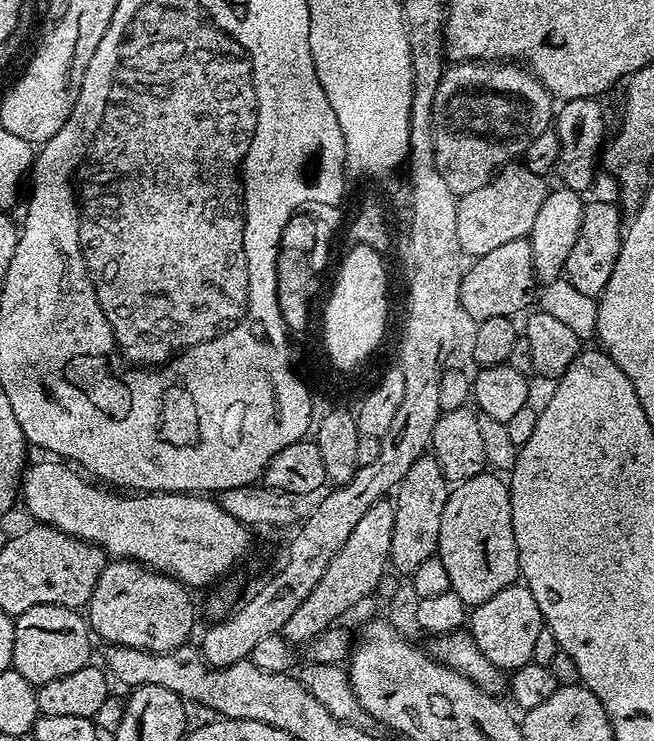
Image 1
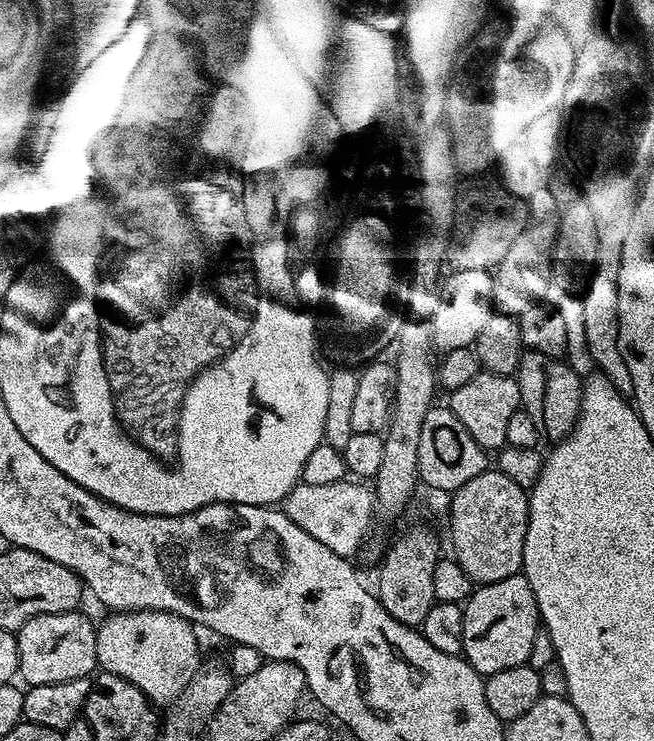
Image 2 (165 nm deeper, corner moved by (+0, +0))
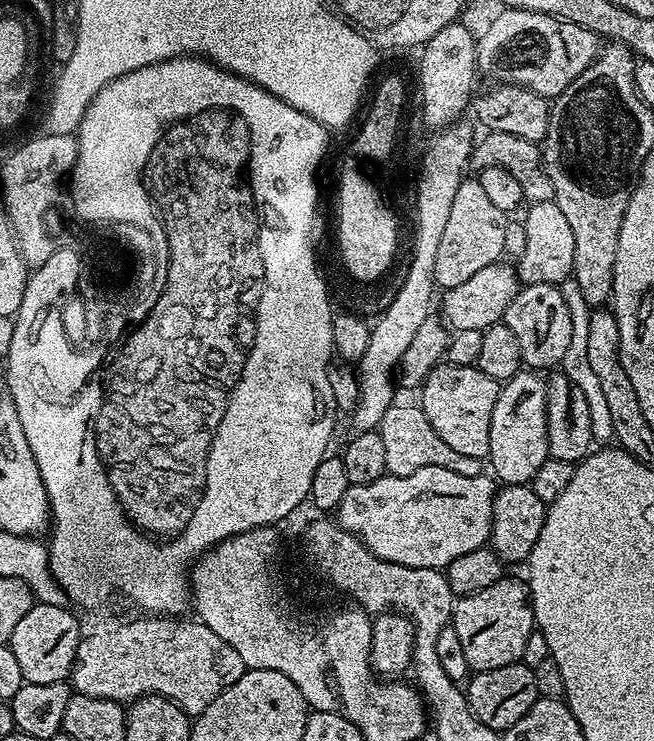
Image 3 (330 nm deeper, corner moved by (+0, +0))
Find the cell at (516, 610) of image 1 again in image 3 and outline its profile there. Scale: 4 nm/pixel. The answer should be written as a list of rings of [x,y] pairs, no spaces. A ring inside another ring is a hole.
[[[505,578],[455,601],[450,626],[458,630],[462,651],[473,673],[498,670],[498,666],[510,666],[523,661],[526,638],[536,628],[536,615],[532,612],[532,597],[523,579]]]

